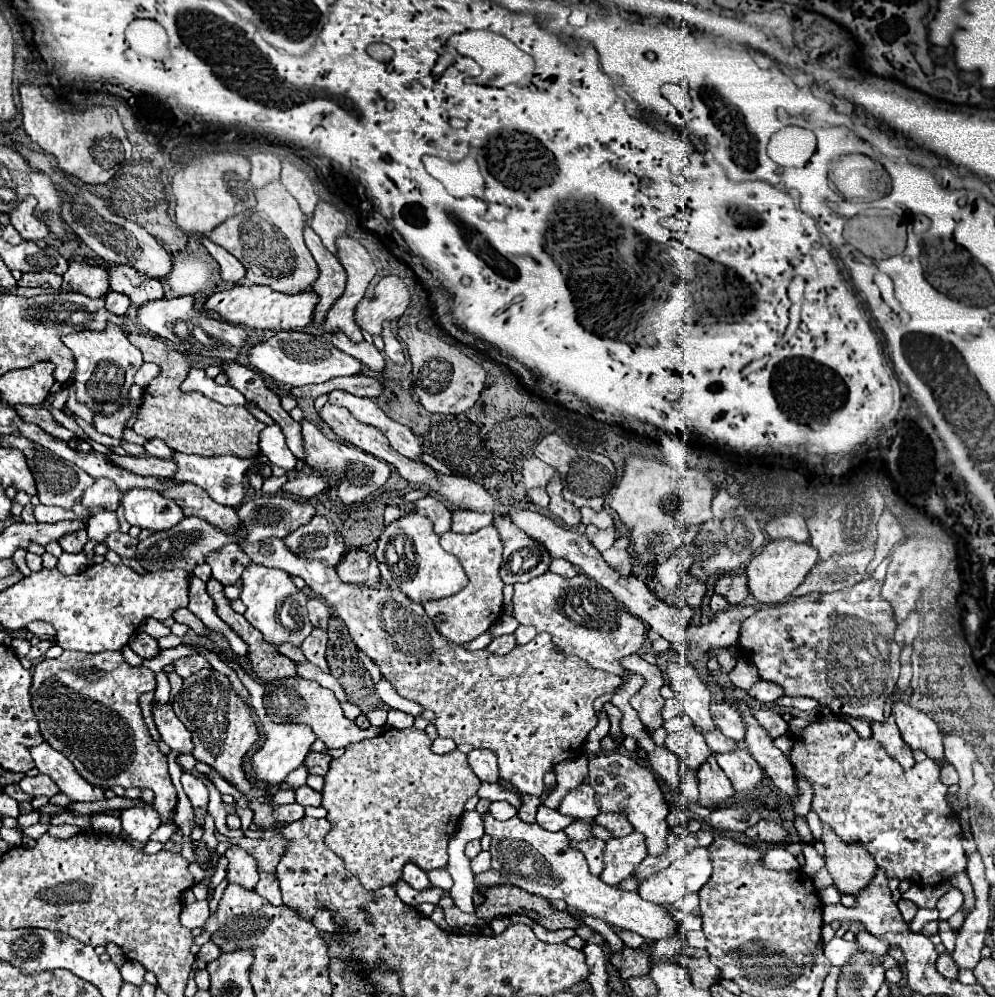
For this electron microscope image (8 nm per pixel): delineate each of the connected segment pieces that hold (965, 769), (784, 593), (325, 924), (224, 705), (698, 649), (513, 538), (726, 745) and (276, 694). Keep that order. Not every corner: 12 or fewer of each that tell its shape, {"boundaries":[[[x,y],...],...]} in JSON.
{"boundaries":[[[944,735],[944,755],[958,771],[960,797],[972,787],[972,745]],[[770,541],[746,567],[750,593],[764,605],[790,599],[818,551]],[[318,909],[312,925],[320,933],[340,933],[330,909]],[[210,667],[184,679],[176,717],[192,755],[246,797],[262,831],[304,817],[272,807],[242,769],[260,739],[250,705]],[[736,605],[688,636],[690,661],[718,645],[736,645],[758,607]],[[494,517],[504,543],[500,577],[526,583],[548,571],[548,549]],[[718,729],[702,731],[714,753],[730,753],[736,741],[724,737]],[[288,677],[264,683],[274,723],[304,723],[330,749],[370,739],[332,691]]]}

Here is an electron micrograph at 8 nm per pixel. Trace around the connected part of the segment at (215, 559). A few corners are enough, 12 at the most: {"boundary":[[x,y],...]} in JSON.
{"boundary":[[236,543],[204,557],[222,585],[240,581],[250,563]]}

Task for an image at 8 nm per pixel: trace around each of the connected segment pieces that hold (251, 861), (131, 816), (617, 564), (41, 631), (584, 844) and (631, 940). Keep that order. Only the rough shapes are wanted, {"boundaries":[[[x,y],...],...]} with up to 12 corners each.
{"boundaries":[[[236,845],[226,849],[228,883],[254,889],[256,859]],[[150,803],[122,809],[122,829],[146,843],[162,823]],[[628,537],[602,553],[614,571],[624,577],[632,571]],[[34,621],[26,629],[36,637],[54,637],[54,627]],[[570,841],[580,851],[592,875],[604,871],[604,841]],[[614,927],[618,937],[628,947],[642,947],[644,939],[632,931]]]}

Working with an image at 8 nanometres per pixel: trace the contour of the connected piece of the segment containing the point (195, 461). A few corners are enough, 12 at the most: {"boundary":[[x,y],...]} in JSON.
{"boundary":[[176,453],[176,481],[188,481],[226,507],[244,499],[244,473],[264,455]]}

